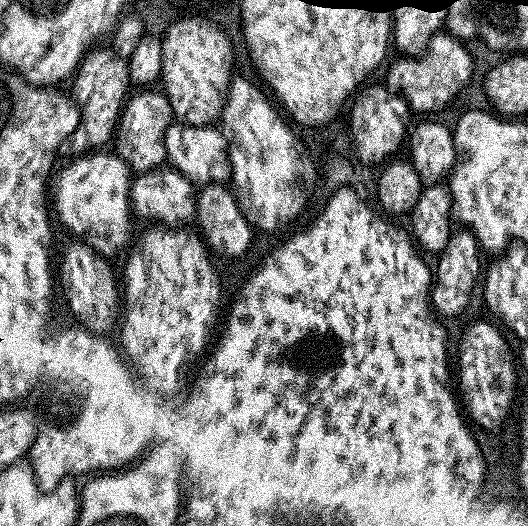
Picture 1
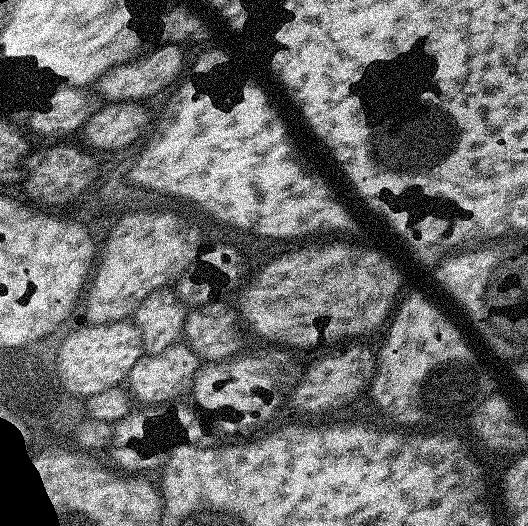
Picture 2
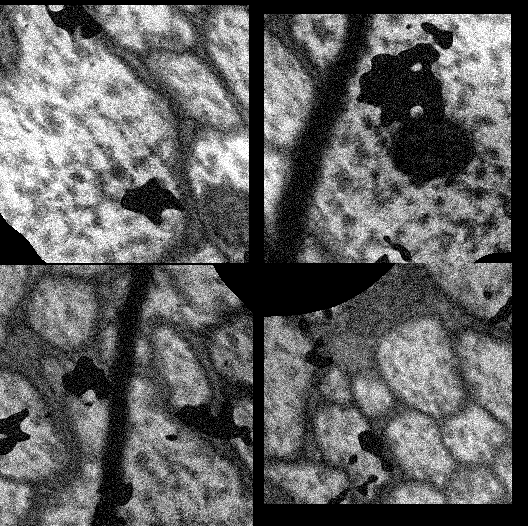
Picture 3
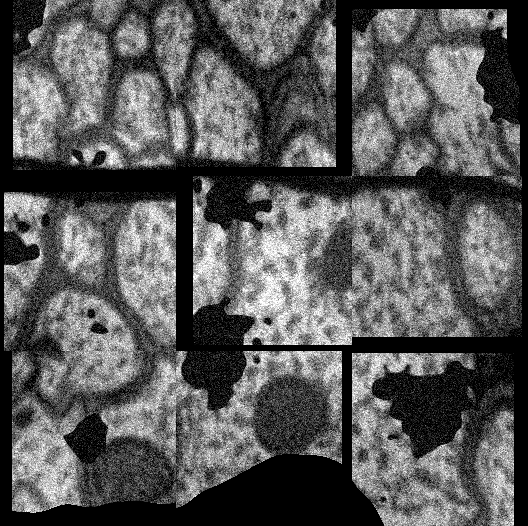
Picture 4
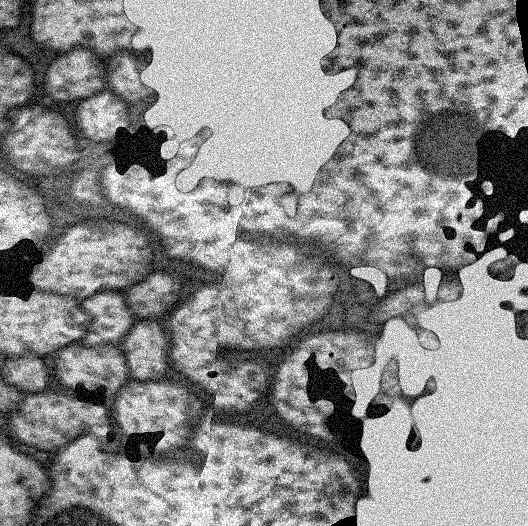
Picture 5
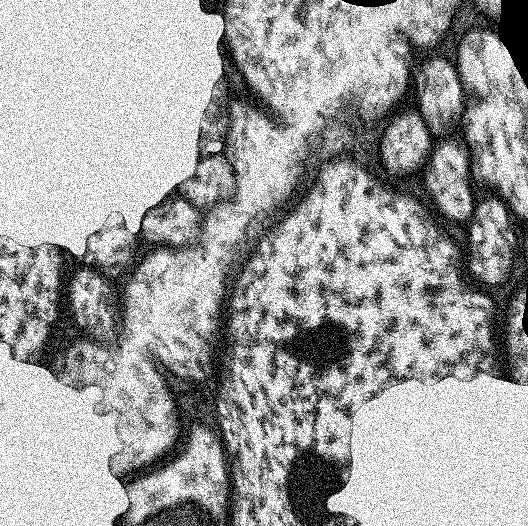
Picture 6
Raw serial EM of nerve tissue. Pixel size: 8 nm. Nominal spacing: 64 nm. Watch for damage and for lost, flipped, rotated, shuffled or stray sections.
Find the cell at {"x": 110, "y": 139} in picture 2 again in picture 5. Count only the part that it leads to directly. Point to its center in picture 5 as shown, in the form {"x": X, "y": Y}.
{"x": 105, "y": 116}

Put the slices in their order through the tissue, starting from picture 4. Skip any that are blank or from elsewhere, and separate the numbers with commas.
4, 5, 6, 1, 2, 3

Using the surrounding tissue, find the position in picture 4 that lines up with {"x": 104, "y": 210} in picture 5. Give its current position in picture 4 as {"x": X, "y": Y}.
{"x": 274, "y": 137}

